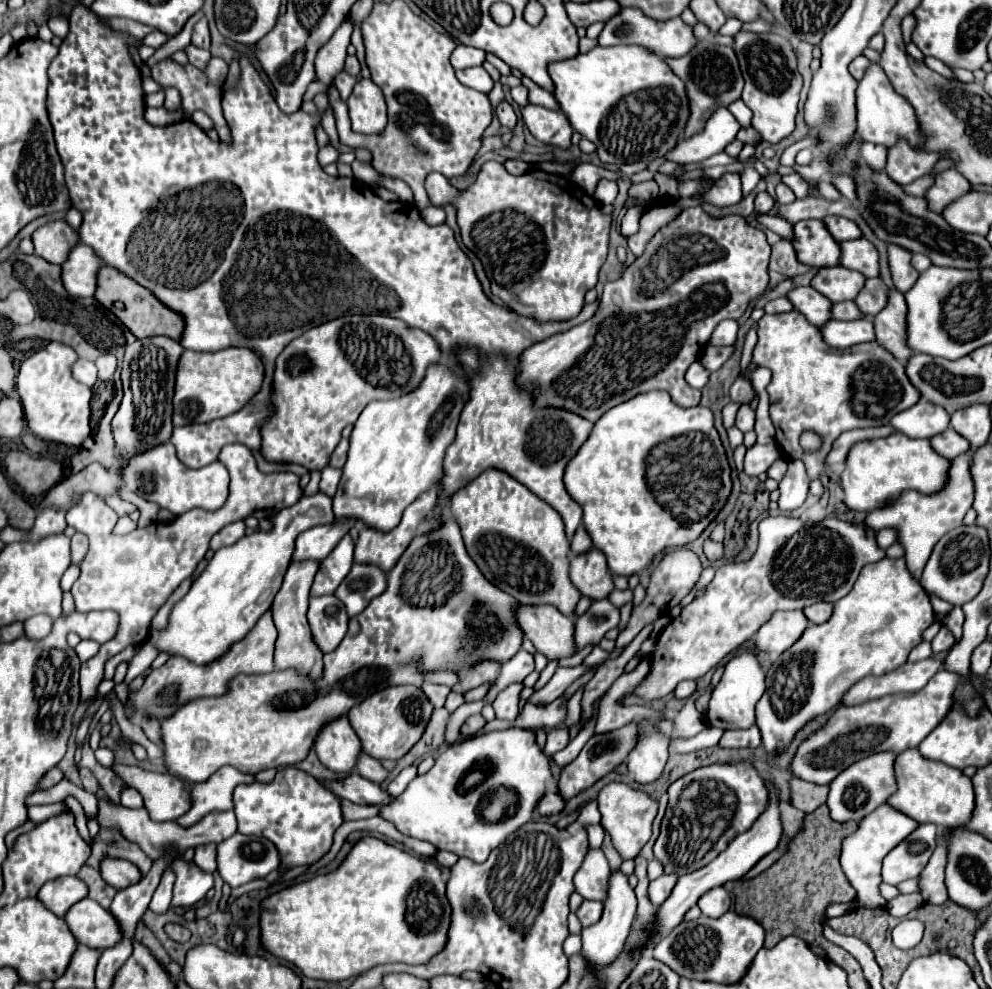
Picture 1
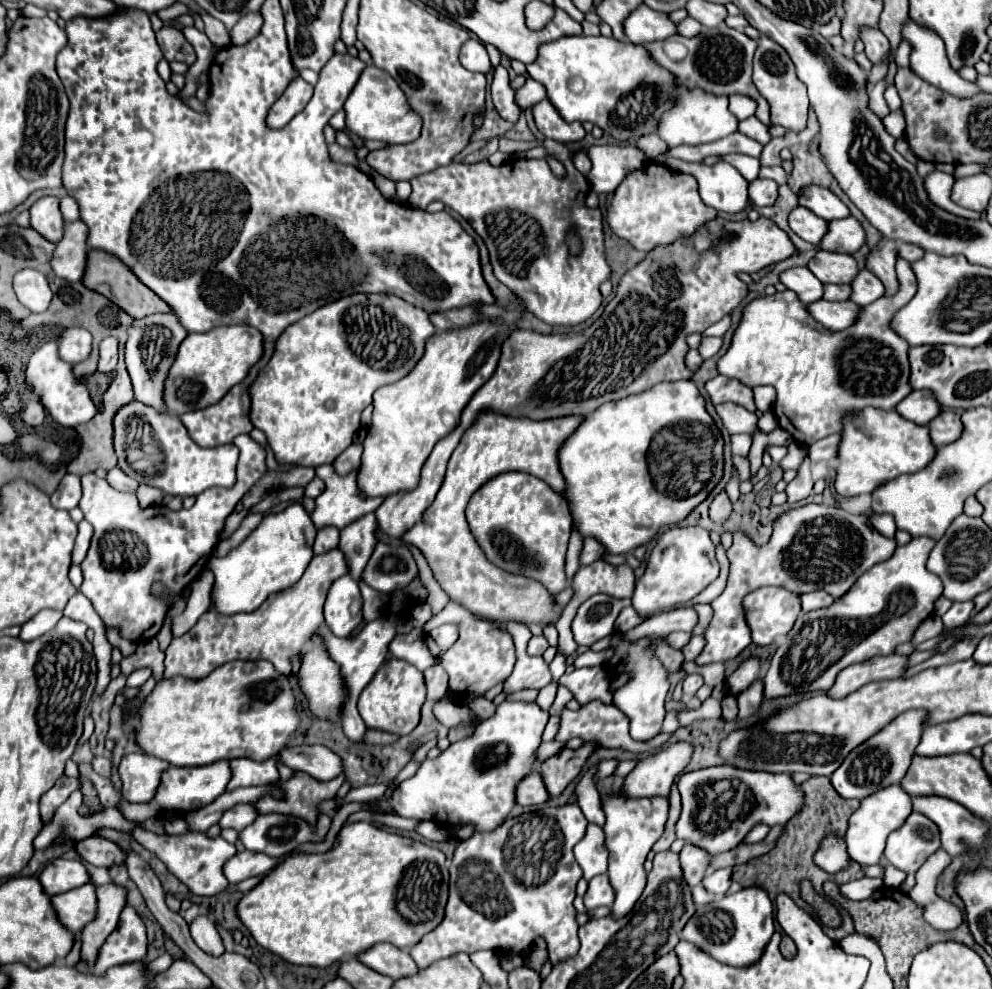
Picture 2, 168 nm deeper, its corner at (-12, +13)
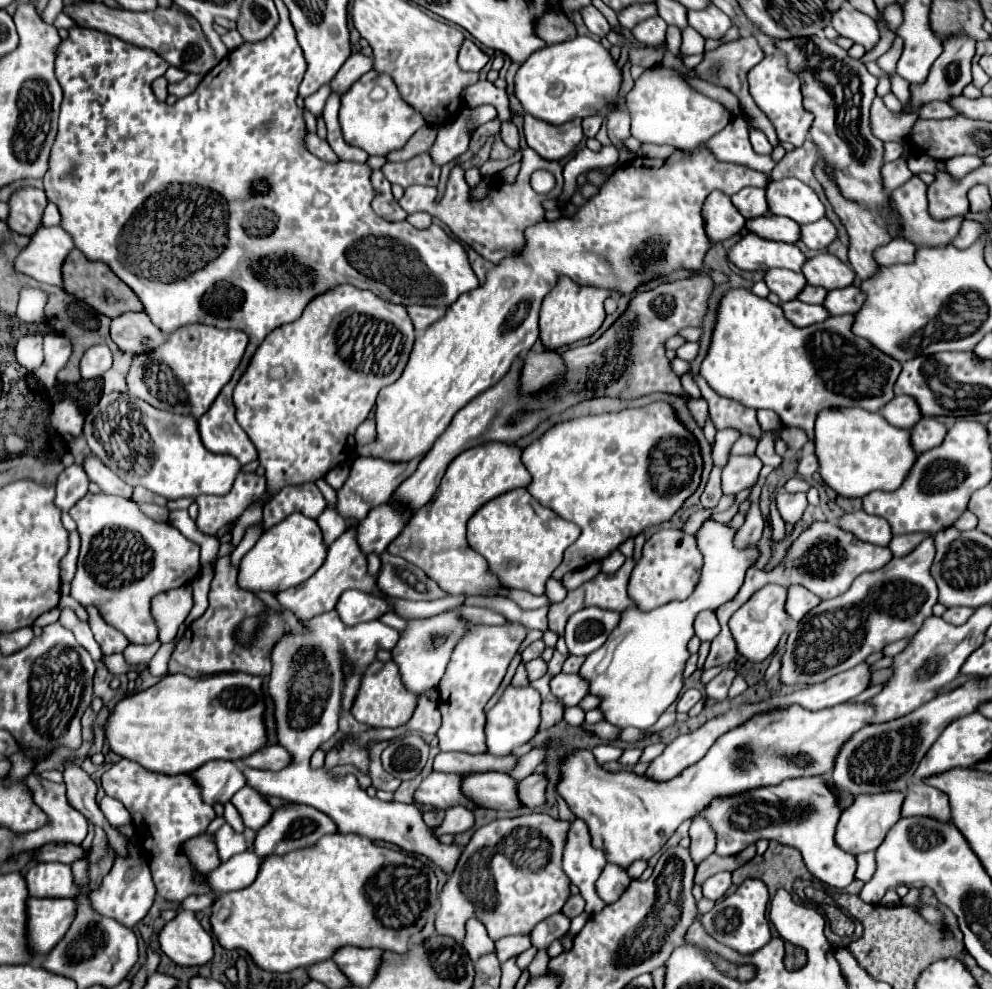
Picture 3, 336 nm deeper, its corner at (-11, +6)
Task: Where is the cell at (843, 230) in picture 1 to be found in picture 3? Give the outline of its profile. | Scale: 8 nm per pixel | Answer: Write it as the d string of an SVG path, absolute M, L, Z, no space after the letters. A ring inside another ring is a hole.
M798 179L770 181L766 187L766 201L772 215L784 215L800 225L824 217L824 205L814 189Z

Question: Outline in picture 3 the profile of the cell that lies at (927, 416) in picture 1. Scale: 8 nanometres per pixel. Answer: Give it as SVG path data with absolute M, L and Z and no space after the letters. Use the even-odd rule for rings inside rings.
M898 395L892 401L888 401L882 409L880 415L894 427L900 429L910 429L910 425L914 425L914 421L920 421L920 413L918 413L918 405L914 405L912 397L906 395Z

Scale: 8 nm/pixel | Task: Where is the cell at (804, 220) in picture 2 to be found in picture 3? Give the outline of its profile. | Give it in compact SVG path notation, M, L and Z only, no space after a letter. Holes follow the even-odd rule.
M762 215L754 219L746 219L744 229L748 233L754 233L762 239L770 241L784 241L784 243L798 243L798 223L790 221L788 217L778 215Z

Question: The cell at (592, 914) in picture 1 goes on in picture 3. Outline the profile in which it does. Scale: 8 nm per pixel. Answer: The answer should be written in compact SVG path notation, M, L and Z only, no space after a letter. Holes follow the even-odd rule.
M608 863L604 867L604 871L602 871L602 875L596 881L596 889L598 889L598 895L606 903L614 903L626 891L626 887L630 885L630 881L632 879L628 877L628 873L620 865Z

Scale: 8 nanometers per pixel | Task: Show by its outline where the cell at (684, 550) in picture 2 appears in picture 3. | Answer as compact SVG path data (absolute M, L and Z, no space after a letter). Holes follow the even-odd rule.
M660 529L644 543L642 557L636 561L636 567L630 575L628 595L642 611L656 609L666 601L686 599L688 593L692 593L694 589L694 581L698 581L700 563L702 555L694 545L694 535L686 535L678 529Z

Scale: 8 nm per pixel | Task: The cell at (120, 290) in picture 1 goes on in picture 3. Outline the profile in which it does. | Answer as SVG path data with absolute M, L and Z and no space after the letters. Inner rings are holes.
M72 249L66 257L66 261L62 263L62 283L64 283L64 291L70 293L72 297L88 303L92 309L96 309L102 315L108 317L116 317L116 313L126 313L126 311L142 311L142 305L138 301L138 297L134 295L134 291L122 283L108 265L104 263L94 263L88 261L78 249Z

